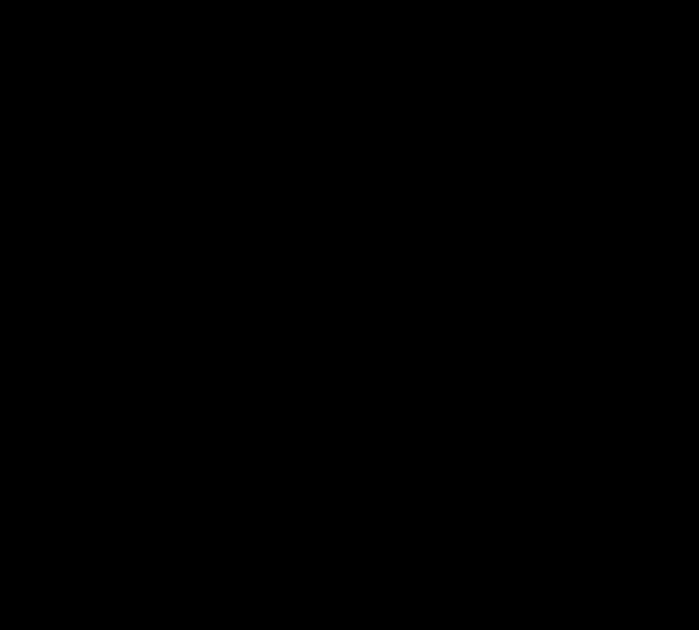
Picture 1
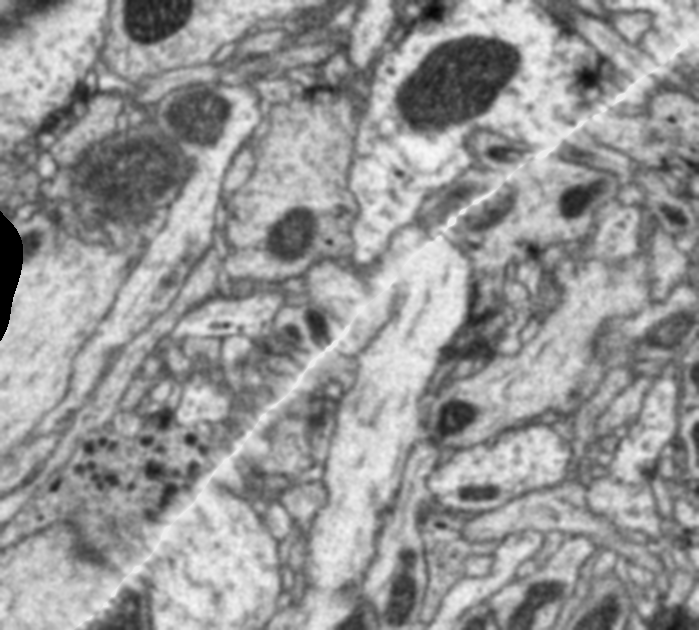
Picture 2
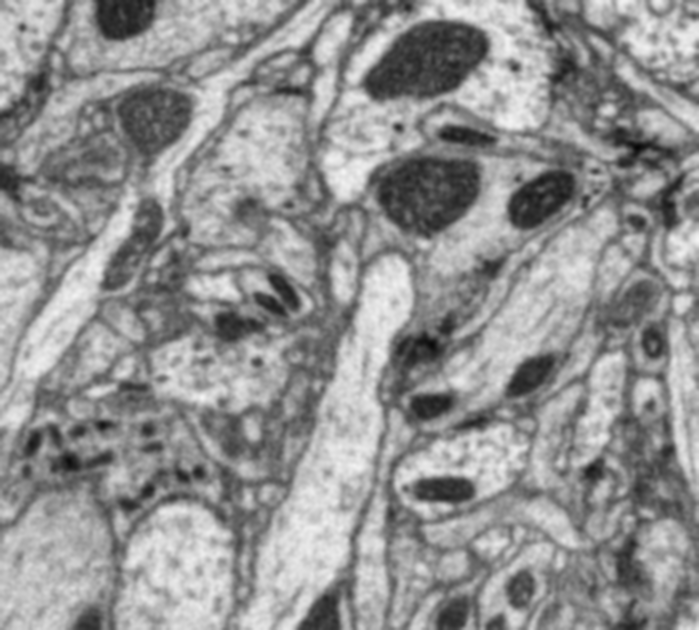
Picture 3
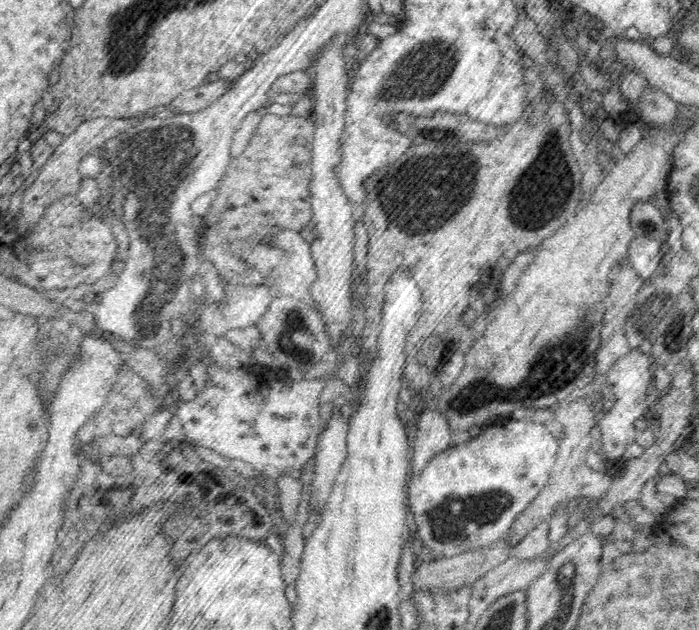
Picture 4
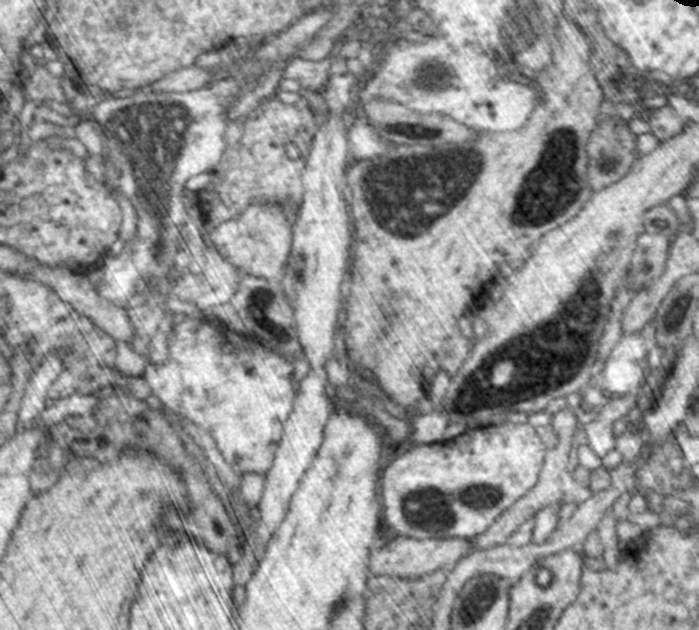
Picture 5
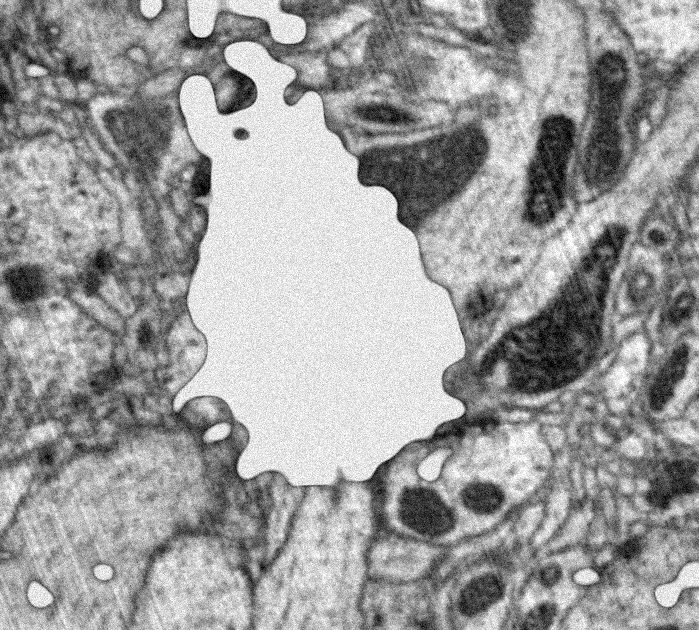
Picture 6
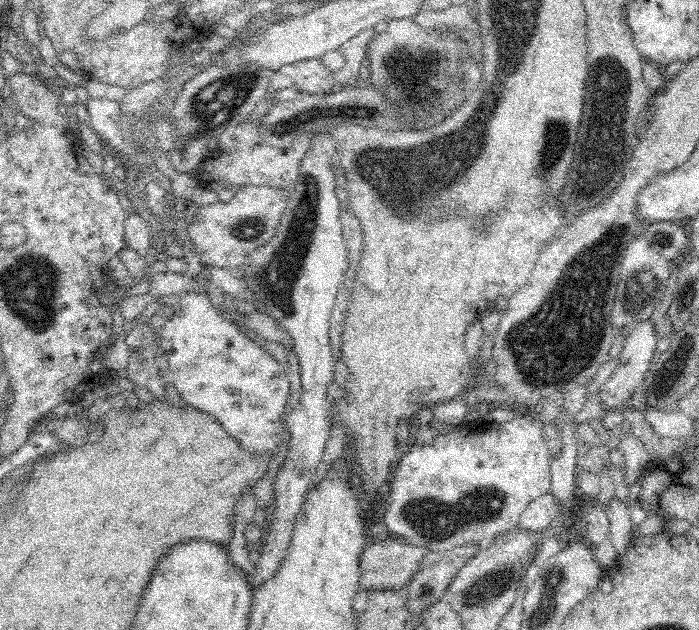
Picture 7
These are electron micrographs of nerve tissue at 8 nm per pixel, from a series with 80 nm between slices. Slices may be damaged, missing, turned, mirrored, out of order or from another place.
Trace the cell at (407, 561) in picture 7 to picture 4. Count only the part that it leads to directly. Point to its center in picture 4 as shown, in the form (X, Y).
(445, 574)

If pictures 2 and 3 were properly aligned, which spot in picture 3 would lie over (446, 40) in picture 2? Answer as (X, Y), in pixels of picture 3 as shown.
(415, 20)

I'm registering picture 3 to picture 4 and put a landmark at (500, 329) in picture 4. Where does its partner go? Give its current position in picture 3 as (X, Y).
(486, 334)

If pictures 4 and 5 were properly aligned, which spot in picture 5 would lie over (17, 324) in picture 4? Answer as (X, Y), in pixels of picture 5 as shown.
(10, 289)

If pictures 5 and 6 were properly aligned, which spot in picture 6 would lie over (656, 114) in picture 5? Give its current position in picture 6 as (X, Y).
(650, 105)

